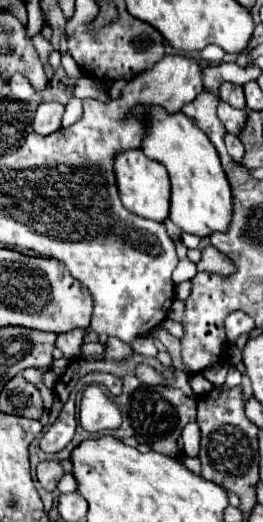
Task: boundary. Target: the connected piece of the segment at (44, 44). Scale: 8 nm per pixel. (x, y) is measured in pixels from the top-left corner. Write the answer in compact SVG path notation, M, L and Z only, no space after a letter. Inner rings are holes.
M39 32L35 38L33 38L33 44L35 44L35 48L37 48L37 52L39 52L39 56L43 58L43 64L49 64L49 54L53 52L53 46L51 46L51 42Z

